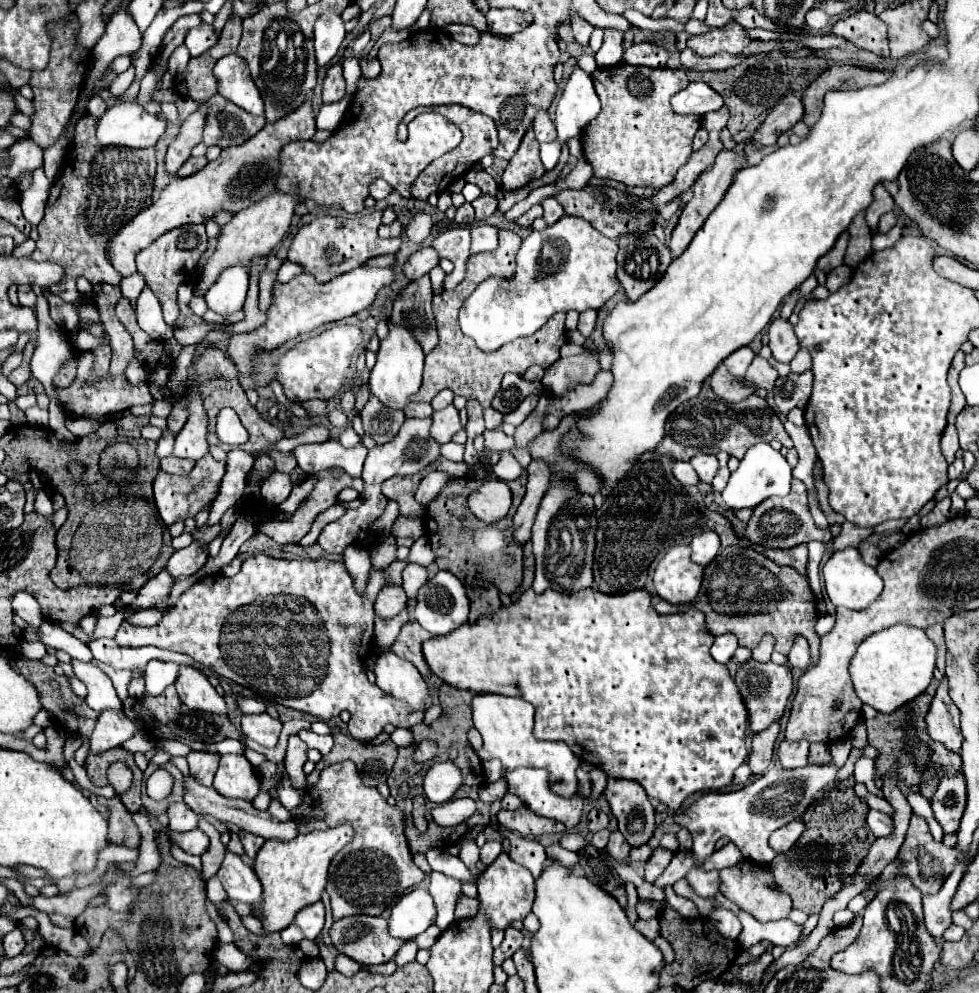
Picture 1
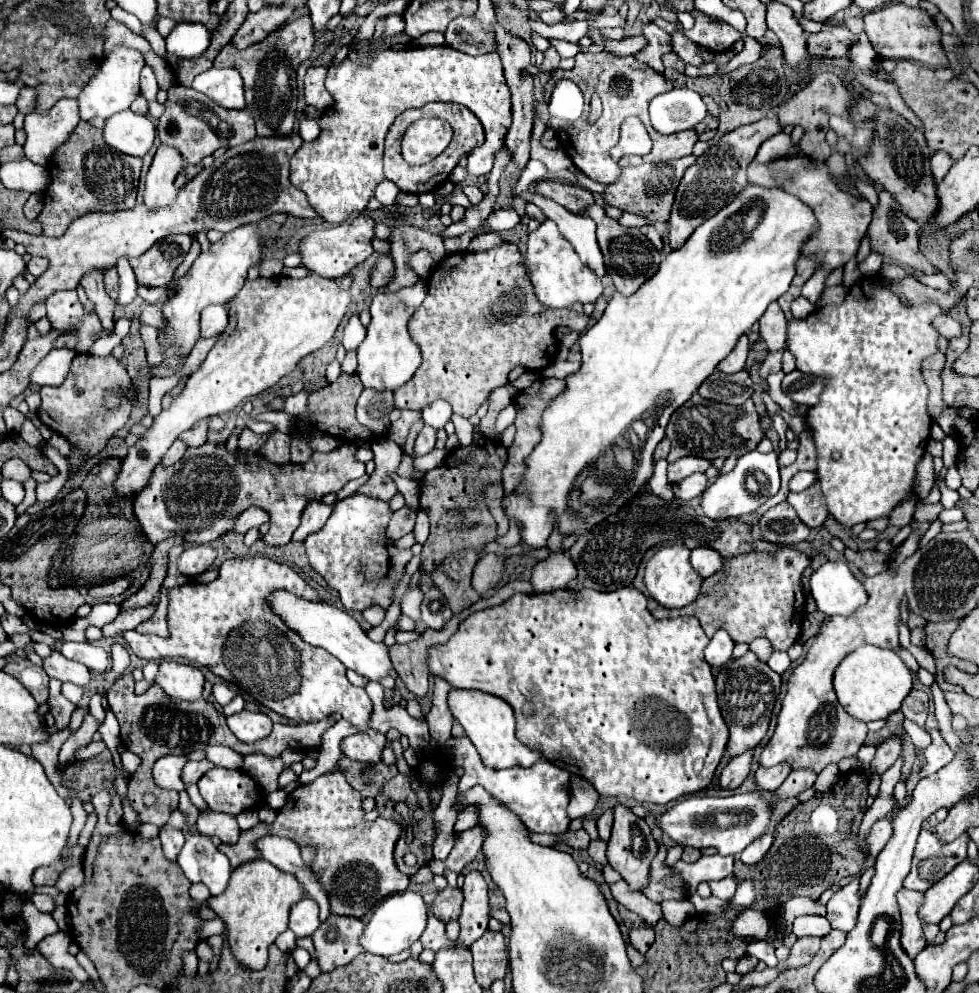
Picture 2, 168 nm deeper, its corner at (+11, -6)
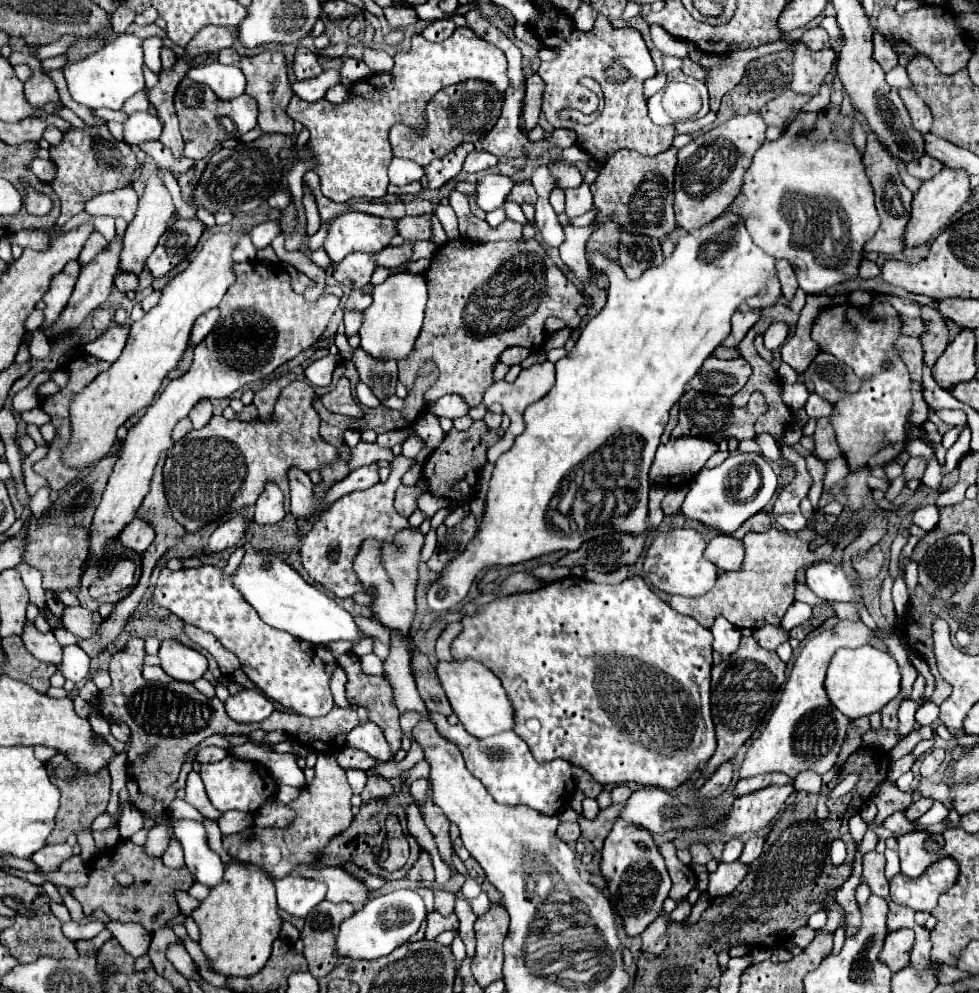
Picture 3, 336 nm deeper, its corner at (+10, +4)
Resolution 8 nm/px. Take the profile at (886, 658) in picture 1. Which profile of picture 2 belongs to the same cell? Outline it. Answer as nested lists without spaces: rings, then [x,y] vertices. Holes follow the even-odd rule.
[[[866,644],[850,652],[840,662],[840,666],[836,668],[834,690],[840,704],[850,716],[862,722],[870,722],[870,720],[884,720],[892,712],[900,710],[902,700],[912,690],[912,680],[914,672],[892,648],[874,648],[874,644]]]

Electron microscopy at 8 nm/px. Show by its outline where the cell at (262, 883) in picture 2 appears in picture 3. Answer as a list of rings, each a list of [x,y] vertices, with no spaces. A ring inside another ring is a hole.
[[[229,864],[223,882],[213,886],[209,896],[191,912],[199,926],[199,946],[213,972],[223,976],[253,976],[271,956],[271,944],[279,936],[281,918],[275,900],[275,886],[269,874],[253,864]]]

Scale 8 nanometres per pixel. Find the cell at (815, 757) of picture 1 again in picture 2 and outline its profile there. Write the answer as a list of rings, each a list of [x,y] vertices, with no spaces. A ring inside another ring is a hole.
[[[796,768],[788,774],[788,778],[784,780],[784,784],[776,790],[778,798],[776,800],[782,800],[782,798],[792,798],[792,796],[798,796],[802,790],[806,788],[812,788],[814,782],[816,782],[818,774],[808,770],[808,768]]]

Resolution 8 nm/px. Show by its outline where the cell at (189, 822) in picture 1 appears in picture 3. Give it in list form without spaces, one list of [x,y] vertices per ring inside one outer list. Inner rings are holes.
[[[171,840],[167,852],[163,854],[161,860],[163,860],[165,866],[169,866],[169,868],[181,868],[181,866],[183,866],[183,850],[181,850],[181,846],[177,844],[177,840]]]

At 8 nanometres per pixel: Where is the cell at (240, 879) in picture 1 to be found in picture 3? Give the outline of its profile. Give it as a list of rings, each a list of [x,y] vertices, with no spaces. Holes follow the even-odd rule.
[[[173,820],[173,836],[185,852],[185,866],[205,886],[217,886],[223,880],[225,864],[207,844],[207,832],[201,822]]]

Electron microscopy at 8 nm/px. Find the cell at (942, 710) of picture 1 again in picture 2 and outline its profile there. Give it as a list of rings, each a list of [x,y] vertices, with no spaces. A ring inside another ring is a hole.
[[[936,728],[930,730],[930,736],[932,736],[932,742],[922,750],[922,754],[928,760],[926,768],[920,772],[922,778],[938,772],[942,766],[946,766],[954,758],[954,750],[946,744],[946,740],[940,736],[940,732]]]

